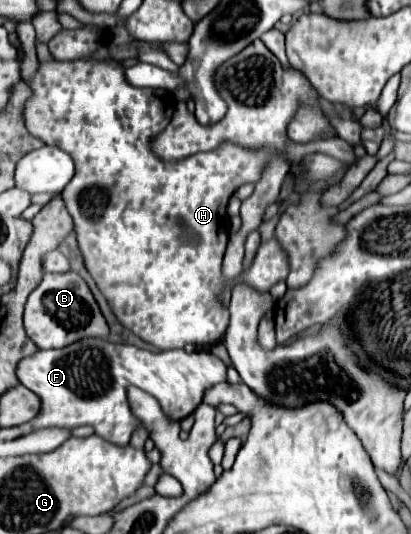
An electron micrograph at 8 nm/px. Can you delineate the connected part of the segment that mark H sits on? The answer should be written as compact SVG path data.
M72 60L72 62L40 62L36 74L30 78L28 86L32 88L30 100L26 100L24 108L24 122L26 128L32 136L40 138L48 146L58 146L64 152L68 152L76 164L76 174L68 182L68 186L62 190L62 198L66 202L66 208L70 216L74 218L74 230L78 238L78 248L84 258L84 266L88 274L94 278L98 290L104 294L108 300L114 316L120 320L122 326L132 330L138 338L144 342L154 344L160 350L172 350L172 348L184 348L186 344L196 344L196 346L208 346L208 344L218 344L218 340L224 336L228 328L228 310L224 304L218 300L220 292L224 290L224 278L220 272L222 266L222 256L226 250L228 242L228 216L226 216L226 204L228 198L242 186L242 184L256 184L258 176L262 176L262 164L266 164L266 152L254 152L254 148L238 148L238 144L220 144L216 150L210 152L200 152L192 154L188 158L182 158L178 162L162 162L154 154L150 154L150 138L160 134L176 108L176 98L172 92L166 90L154 90L154 88L136 88L128 84L124 76L124 66L116 60Z

